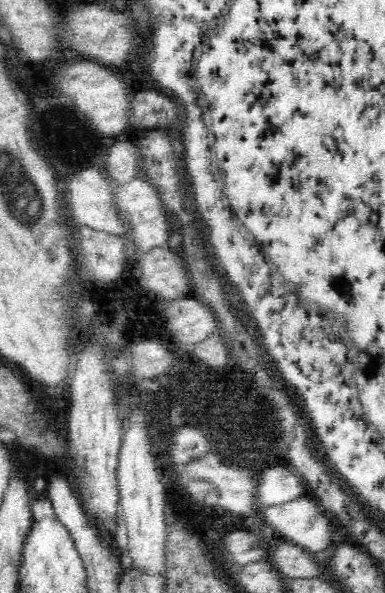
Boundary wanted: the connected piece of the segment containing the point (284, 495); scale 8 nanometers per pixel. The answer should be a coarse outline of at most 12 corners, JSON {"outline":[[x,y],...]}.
{"outline":[[292,470],[262,472],[254,499],[259,508],[302,497],[304,484]]}

